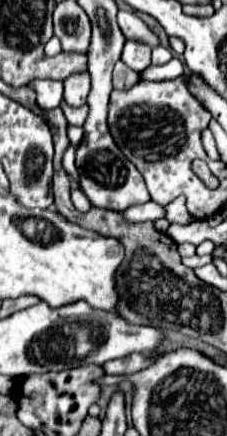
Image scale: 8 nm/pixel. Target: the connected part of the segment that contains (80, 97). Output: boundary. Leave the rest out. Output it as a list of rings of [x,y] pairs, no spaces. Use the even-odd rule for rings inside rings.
[[[83,70],[83,72],[73,72],[71,76],[67,76],[63,80],[63,98],[69,106],[81,106],[85,104],[87,100],[87,94],[91,90],[91,84],[89,84],[89,72]]]

